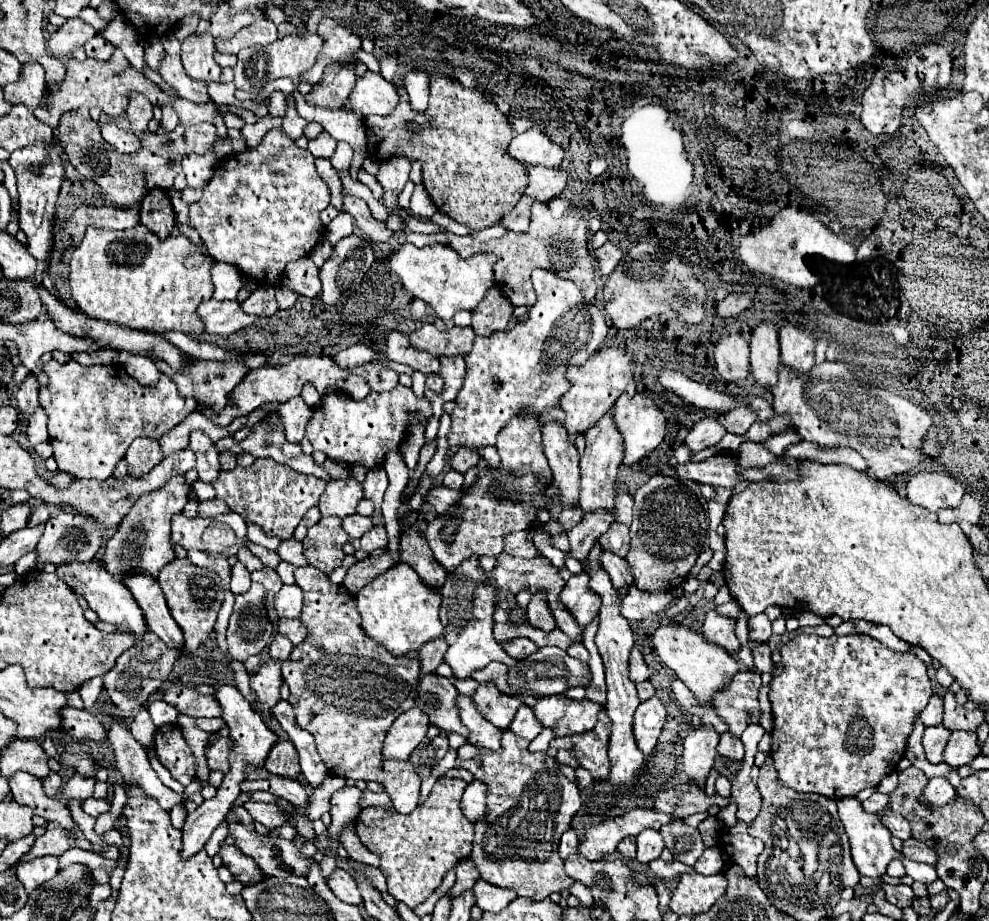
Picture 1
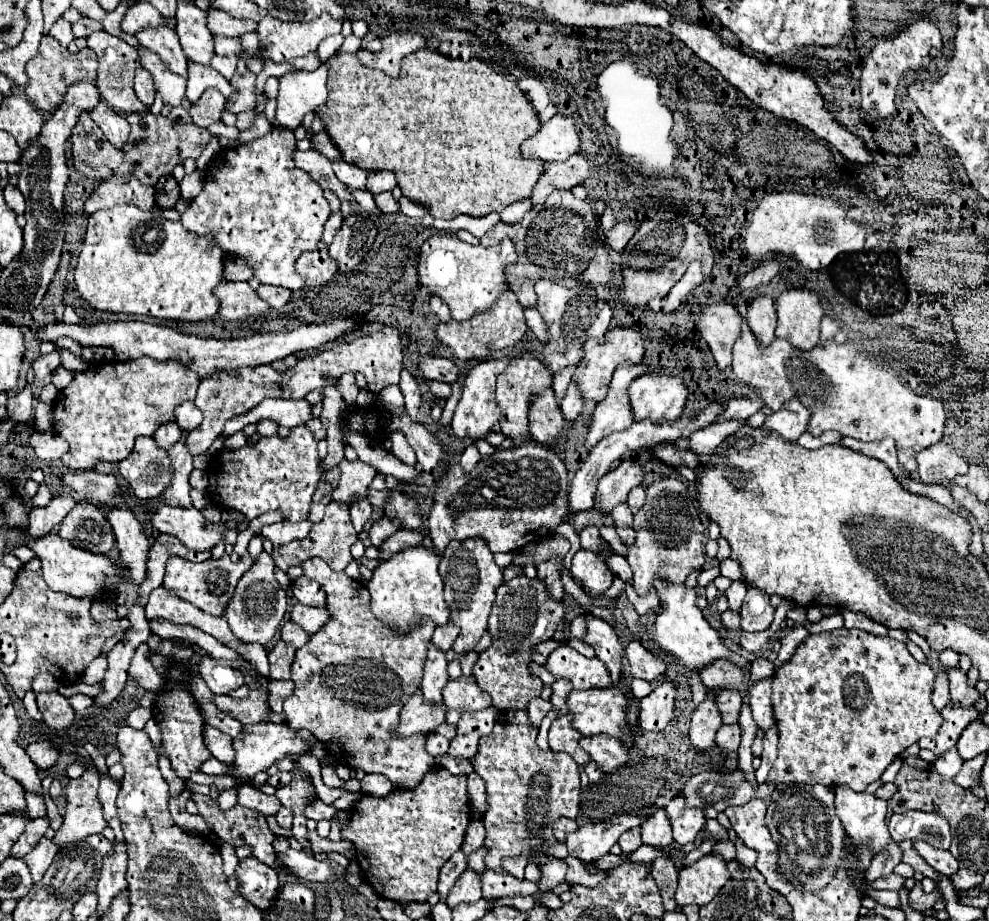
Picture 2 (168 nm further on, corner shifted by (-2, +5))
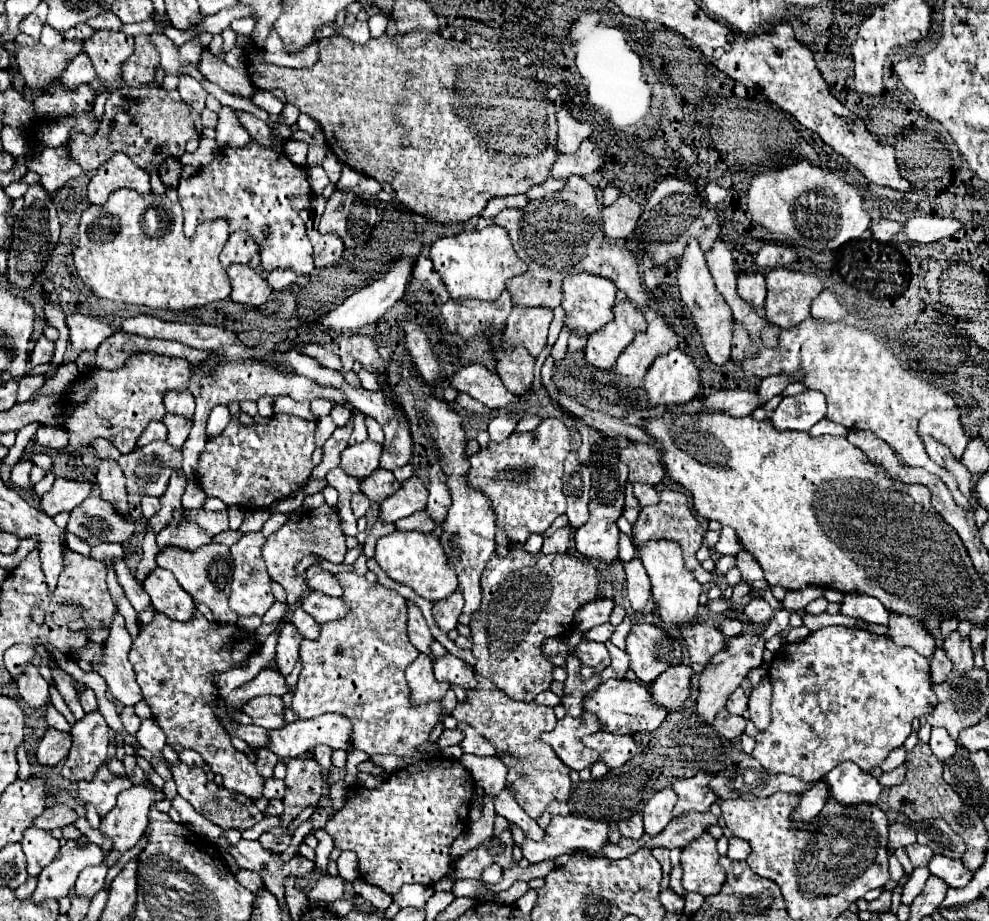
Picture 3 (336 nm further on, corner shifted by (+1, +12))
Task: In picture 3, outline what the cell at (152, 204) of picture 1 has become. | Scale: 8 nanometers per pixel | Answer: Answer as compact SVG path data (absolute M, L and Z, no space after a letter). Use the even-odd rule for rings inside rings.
M177 158L165 160L165 164L159 166L159 176L161 176L161 182L167 188L177 188L179 178L181 178L181 164L179 164L179 160Z

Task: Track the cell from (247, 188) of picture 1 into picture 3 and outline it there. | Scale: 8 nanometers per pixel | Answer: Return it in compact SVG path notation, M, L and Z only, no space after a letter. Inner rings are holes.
M255 140L243 148L221 148L213 162L203 166L193 178L179 182L177 194L187 236L205 218L225 218L231 232L243 230L259 244L261 268L265 272L277 268L293 270L299 276L313 272L313 248L305 222L299 216L301 210L309 208L313 192L307 170L293 164L287 156L277 156L271 148L261 148Z

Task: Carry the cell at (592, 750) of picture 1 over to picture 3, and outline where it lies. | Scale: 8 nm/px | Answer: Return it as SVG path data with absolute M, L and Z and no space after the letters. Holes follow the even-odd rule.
M595 732L591 736L583 736L583 744L587 748L593 748L601 756L601 762L609 768L619 768L637 754L637 746L631 736Z

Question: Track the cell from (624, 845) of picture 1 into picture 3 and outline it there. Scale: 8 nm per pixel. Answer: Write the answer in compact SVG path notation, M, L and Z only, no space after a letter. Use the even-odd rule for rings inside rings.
M635 814L635 816L627 818L627 820L621 820L621 822L617 822L617 826L619 826L619 832L621 832L621 836L623 836L623 838L639 840L639 838L641 838L641 834L645 834L641 814Z

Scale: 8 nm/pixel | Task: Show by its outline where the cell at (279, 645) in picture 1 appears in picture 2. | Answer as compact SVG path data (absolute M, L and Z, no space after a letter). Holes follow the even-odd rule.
M286 621L284 627L282 627L282 639L284 639L286 643L292 643L294 647L302 647L310 637L308 637L308 633L306 633L298 623Z

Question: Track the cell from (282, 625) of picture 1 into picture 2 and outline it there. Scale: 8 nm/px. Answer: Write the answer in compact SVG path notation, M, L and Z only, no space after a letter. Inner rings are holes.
M294 605L290 619L298 623L308 635L314 635L326 621L328 621L328 611L324 607L308 607L308 605Z

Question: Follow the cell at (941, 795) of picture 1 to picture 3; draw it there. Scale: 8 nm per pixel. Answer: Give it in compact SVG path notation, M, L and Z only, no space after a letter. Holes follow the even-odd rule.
M933 728L931 732L931 742L929 742L933 754L937 756L939 762L943 760L949 760L955 752L957 752L957 742L945 732L945 728Z

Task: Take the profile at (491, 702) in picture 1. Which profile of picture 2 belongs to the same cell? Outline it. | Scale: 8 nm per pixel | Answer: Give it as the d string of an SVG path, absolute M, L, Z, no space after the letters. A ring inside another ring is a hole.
M518 575L496 587L496 599L488 617L492 645L478 655L478 661L472 667L472 675L476 677L478 685L486 693L490 693L492 705L496 709L526 709L530 699L540 695L542 681L536 681L536 677L528 669L532 663L532 647L536 647L536 643L552 639L556 627L564 621L564 617L564 599L548 599L546 587L538 577L528 579L526 575Z

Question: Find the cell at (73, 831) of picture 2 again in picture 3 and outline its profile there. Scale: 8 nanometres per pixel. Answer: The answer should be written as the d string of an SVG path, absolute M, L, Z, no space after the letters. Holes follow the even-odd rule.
M103 764L93 780L81 780L77 782L77 798L83 802L83 804L93 804L99 812L99 816L105 816L115 800L117 800L117 794L125 788L131 788L131 780L127 776L115 776L109 772L109 768Z

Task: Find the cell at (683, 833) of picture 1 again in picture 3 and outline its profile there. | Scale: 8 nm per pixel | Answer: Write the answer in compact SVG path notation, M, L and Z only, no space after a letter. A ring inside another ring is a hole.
M699 772L693 778L677 780L673 784L673 790L679 800L673 808L673 818L679 818L689 812L707 812L709 806L717 800L717 796L711 790L707 790L707 784L709 784L709 774L703 772Z

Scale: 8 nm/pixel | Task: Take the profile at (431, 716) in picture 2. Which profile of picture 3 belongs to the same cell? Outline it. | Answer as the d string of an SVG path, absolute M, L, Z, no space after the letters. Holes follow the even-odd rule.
M417 656L417 660L409 664L407 684L411 690L411 702L415 706L421 706L427 702L439 702L449 690L449 684L441 684L435 680L433 662L429 656Z

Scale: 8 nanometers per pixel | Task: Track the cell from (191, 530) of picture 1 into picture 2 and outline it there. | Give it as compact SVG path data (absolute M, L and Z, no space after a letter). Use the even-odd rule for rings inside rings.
M162 505L154 511L150 523L160 533L176 535L186 547L204 551L212 549L218 541L222 541L222 533L226 525L212 525L208 523L198 509L180 509L180 507L168 507Z

